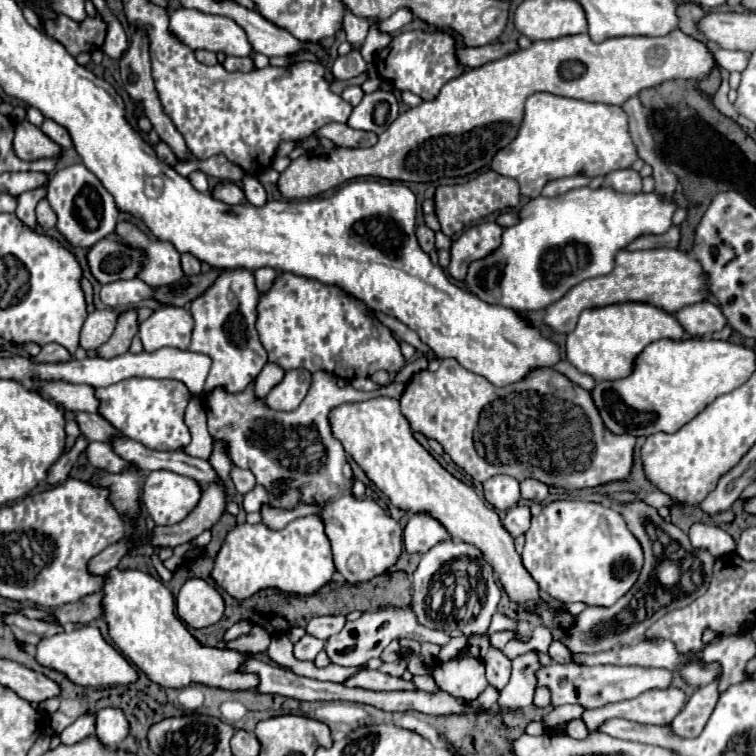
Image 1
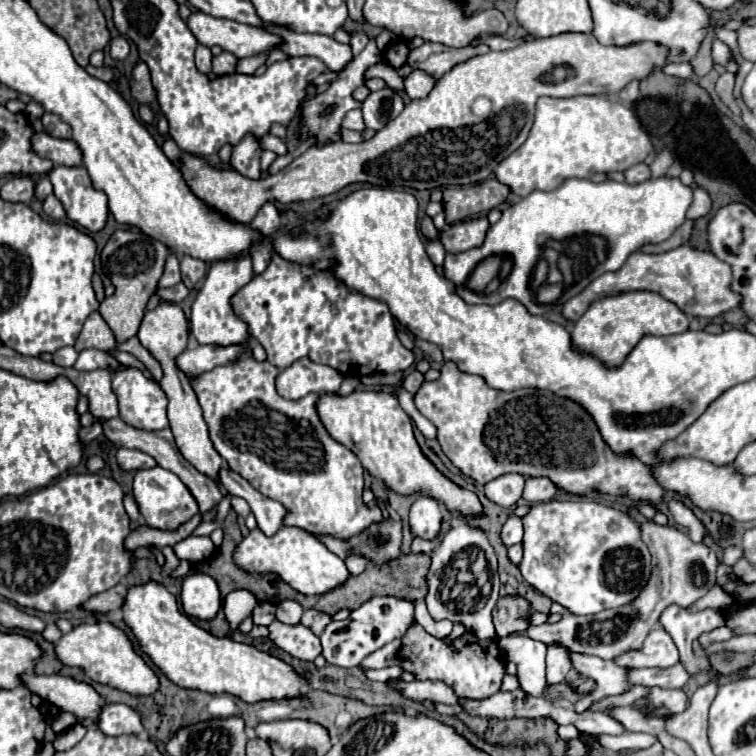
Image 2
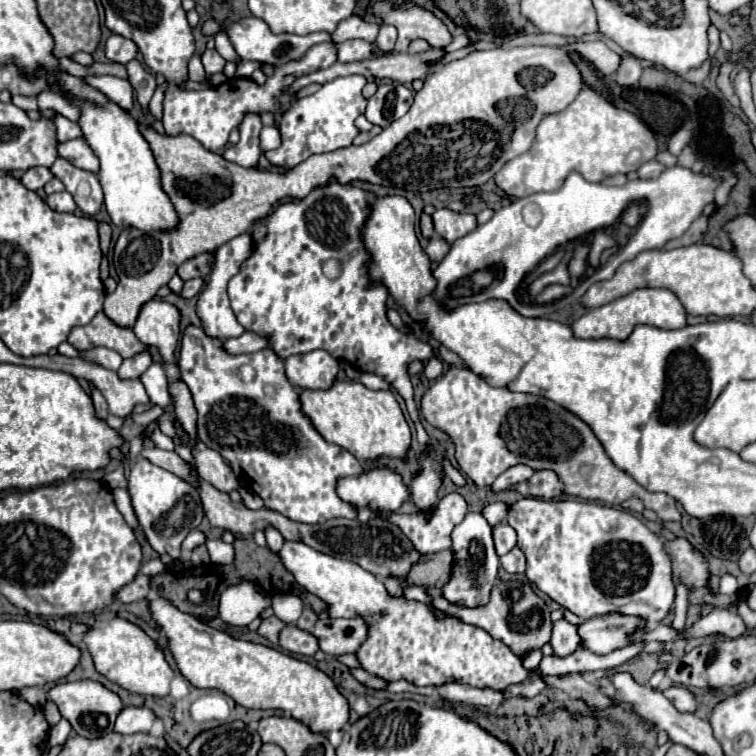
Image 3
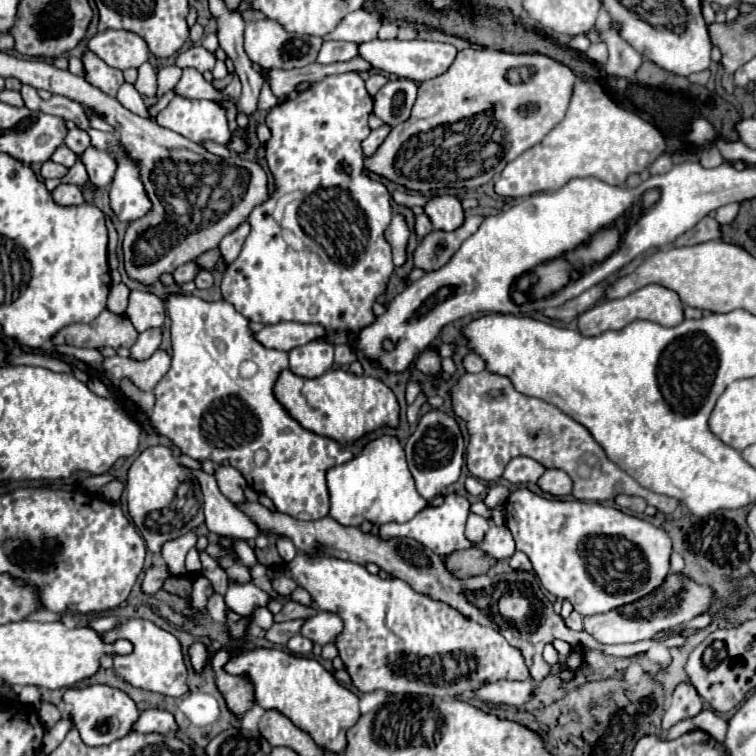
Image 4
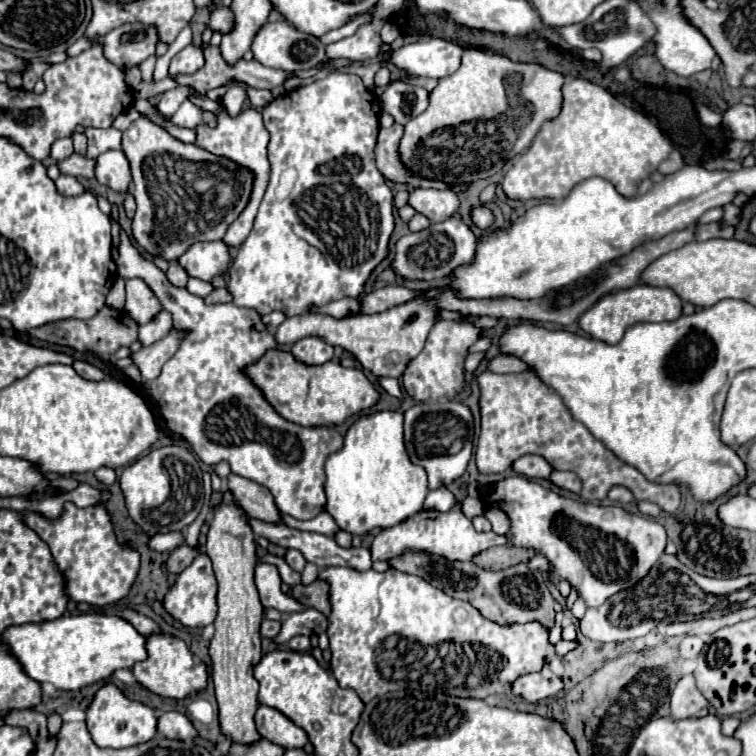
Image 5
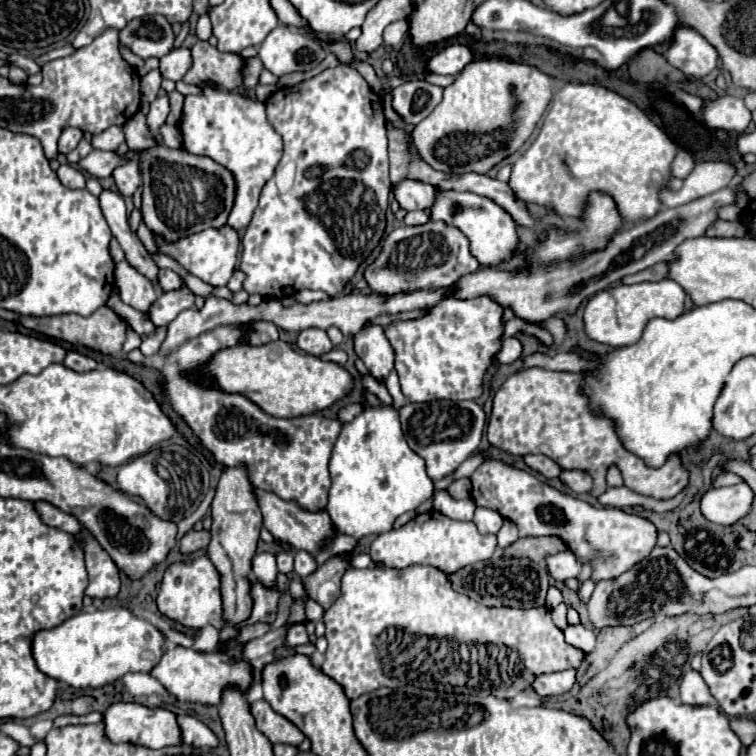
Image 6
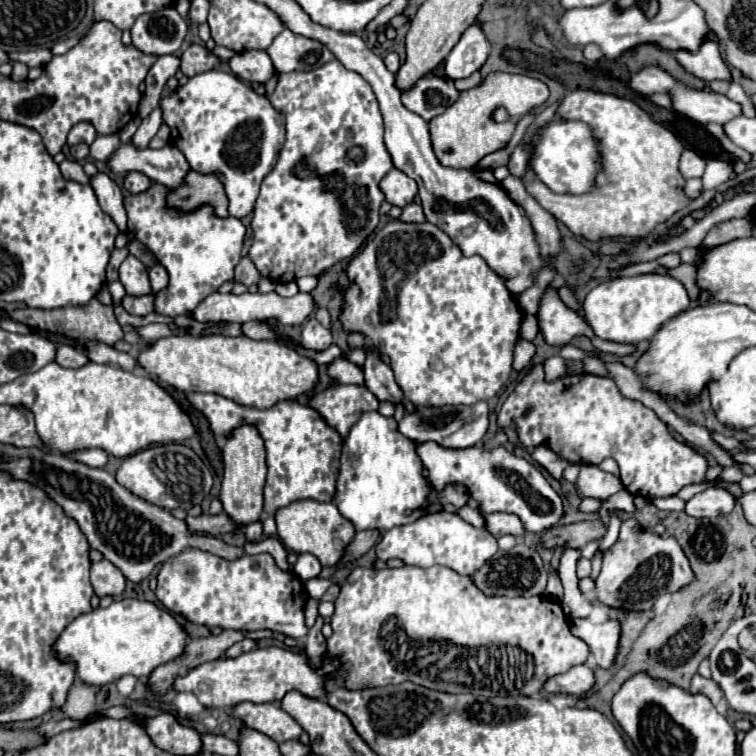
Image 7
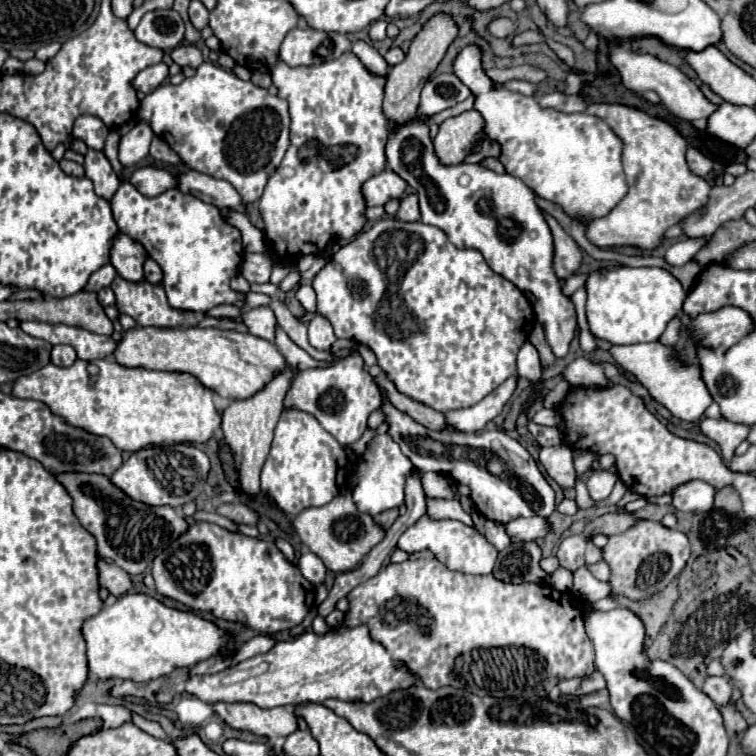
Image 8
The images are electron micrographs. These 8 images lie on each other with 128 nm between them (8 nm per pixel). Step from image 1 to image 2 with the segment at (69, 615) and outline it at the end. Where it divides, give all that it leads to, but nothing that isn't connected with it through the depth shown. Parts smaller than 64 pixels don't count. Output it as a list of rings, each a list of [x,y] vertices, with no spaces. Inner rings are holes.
[[[118,584],[118,586],[110,588],[110,590],[100,592],[100,594],[96,594],[94,598],[90,598],[90,600],[84,604],[84,608],[94,610],[94,612],[102,612],[102,614],[104,614],[104,612],[112,612],[112,610],[118,610],[118,608],[124,606],[126,594],[128,594],[128,586]]]

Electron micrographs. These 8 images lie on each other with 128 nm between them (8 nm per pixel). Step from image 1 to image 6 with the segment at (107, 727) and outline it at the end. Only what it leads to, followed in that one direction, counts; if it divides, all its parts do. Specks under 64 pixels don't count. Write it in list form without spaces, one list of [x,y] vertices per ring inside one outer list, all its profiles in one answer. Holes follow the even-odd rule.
[[[178,716],[178,724],[182,728],[182,742],[196,748],[216,748],[220,746],[216,734],[198,718],[192,716]]]

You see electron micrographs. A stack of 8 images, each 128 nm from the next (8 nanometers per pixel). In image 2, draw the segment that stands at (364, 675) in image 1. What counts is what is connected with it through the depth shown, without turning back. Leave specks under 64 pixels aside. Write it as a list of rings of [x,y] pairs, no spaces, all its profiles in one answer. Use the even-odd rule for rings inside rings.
[[[414,680],[414,682],[390,682],[390,686],[398,688],[406,698],[412,698],[412,700],[432,700],[448,706],[460,704],[460,696],[450,686],[444,686],[444,682]]]

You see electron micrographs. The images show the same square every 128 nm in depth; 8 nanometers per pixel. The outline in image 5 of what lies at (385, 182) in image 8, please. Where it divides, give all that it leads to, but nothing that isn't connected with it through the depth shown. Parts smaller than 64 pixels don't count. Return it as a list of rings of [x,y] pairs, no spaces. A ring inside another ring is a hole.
[[[414,188],[410,192],[408,204],[416,212],[430,218],[432,222],[442,222],[442,220],[450,218],[460,206],[458,196],[452,190],[432,190],[432,188],[430,190]]]

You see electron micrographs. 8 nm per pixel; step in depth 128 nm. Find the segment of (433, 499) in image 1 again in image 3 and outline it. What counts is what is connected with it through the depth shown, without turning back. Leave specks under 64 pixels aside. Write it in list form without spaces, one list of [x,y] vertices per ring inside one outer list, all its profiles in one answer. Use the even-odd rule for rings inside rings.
[[[336,380],[328,390],[302,390],[300,404],[302,404],[302,414],[310,418],[312,426],[328,442],[342,446],[344,450],[354,454],[358,460],[374,460],[378,456],[396,456],[396,458],[406,456],[406,450],[410,446],[410,428],[404,420],[404,414],[392,390],[370,390],[356,380],[346,380],[346,382]]]

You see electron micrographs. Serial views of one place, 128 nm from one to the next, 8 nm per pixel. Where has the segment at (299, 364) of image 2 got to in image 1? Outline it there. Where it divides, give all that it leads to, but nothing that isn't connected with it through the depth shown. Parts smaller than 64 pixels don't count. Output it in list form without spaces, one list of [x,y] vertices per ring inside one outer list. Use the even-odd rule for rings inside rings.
[[[288,370],[282,382],[270,390],[266,402],[274,410],[294,410],[296,406],[300,406],[310,386],[312,386],[310,370]]]

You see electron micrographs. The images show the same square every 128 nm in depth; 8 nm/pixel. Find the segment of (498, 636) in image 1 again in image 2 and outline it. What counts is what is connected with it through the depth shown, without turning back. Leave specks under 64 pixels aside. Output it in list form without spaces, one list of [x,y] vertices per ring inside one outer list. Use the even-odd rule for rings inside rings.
[[[644,522],[640,526],[640,530],[642,530],[642,540],[650,548],[654,570],[652,570],[652,576],[650,576],[646,588],[634,602],[630,602],[626,606],[602,610],[592,616],[576,616],[576,614],[564,612],[564,616],[558,624],[532,626],[530,630],[518,632],[518,634],[526,634],[544,644],[560,642],[562,646],[566,646],[572,652],[598,656],[602,660],[614,660],[630,650],[640,650],[644,646],[646,636],[650,634],[652,628],[656,628],[658,616],[668,604],[678,604],[682,608],[690,608],[692,602],[696,602],[704,594],[708,594],[708,590],[716,584],[718,560],[716,560],[714,550],[710,550],[704,544],[692,542],[688,534],[684,534],[676,528],[670,528],[670,526]]]

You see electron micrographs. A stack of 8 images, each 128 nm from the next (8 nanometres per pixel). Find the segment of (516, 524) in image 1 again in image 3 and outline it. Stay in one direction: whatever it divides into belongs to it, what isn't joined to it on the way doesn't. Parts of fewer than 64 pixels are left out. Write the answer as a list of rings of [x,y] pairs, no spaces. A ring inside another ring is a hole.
[[[504,522],[494,526],[492,536],[494,536],[494,546],[496,546],[496,554],[498,556],[508,554],[516,546],[516,532],[514,532],[512,526],[508,526]]]

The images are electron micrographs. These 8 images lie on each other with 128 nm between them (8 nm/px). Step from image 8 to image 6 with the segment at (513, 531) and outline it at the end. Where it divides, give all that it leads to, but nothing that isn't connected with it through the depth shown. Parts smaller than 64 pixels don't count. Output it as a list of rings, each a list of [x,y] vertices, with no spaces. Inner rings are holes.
[[[476,508],[476,512],[474,512],[474,524],[478,526],[478,530],[482,534],[498,534],[498,530],[504,524],[504,518],[500,514],[496,514],[496,510]]]

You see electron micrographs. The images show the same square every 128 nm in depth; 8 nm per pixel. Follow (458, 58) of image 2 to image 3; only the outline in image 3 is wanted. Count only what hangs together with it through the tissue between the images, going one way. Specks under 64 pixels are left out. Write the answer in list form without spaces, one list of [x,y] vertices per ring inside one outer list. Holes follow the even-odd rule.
[[[432,48],[432,50],[422,52],[422,54],[386,54],[386,56],[372,58],[372,60],[362,60],[362,62],[348,62],[348,64],[336,62],[336,64],[332,64],[330,68],[316,70],[316,72],[312,72],[312,74],[306,74],[306,76],[296,78],[296,80],[284,90],[284,94],[294,94],[294,92],[298,92],[300,88],[304,88],[304,86],[308,86],[308,84],[314,84],[314,82],[324,84],[324,82],[330,82],[330,80],[334,80],[334,78],[338,78],[338,76],[348,76],[348,74],[362,74],[362,76],[366,76],[366,78],[392,78],[392,80],[396,80],[396,82],[400,82],[400,84],[410,84],[410,82],[414,82],[414,80],[424,78],[426,74],[430,74],[430,70],[434,68],[434,64],[440,62],[442,54],[444,54],[442,50]],[[426,62],[432,62],[432,64],[428,66]]]

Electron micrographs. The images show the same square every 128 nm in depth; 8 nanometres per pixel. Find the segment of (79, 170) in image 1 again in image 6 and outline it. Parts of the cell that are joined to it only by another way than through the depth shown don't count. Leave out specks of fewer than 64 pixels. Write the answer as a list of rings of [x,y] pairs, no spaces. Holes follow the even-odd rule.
[[[68,128],[62,132],[60,140],[58,140],[58,150],[62,154],[68,154],[70,150],[74,150],[78,146],[78,142],[84,138],[84,132],[80,128]]]

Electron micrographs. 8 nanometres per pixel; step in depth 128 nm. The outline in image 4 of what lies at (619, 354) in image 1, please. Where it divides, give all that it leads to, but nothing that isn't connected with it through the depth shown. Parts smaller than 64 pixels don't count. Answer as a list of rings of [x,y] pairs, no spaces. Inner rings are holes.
[[[648,284],[632,294],[628,294],[626,298],[616,298],[616,300],[602,300],[598,302],[596,306],[592,306],[590,310],[586,310],[584,314],[578,316],[578,328],[584,336],[598,336],[606,330],[622,330],[628,322],[634,322],[634,320],[650,320],[650,322],[656,322],[660,326],[676,326],[684,320],[684,314],[682,314],[682,302],[678,298],[676,292],[664,288],[664,286],[658,286],[658,284]]]

